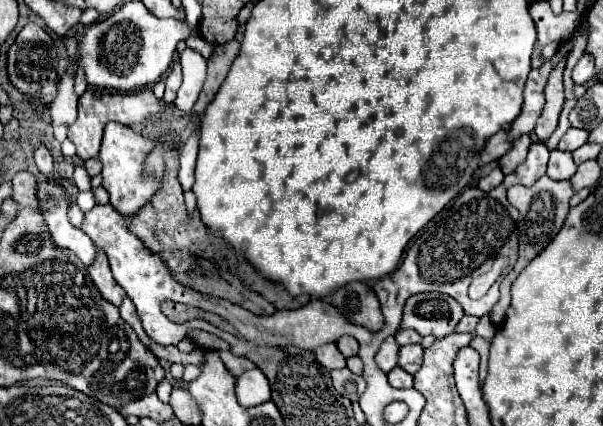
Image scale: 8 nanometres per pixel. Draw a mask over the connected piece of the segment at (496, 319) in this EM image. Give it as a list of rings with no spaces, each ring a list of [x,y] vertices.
[[[542,176],[534,186],[526,188],[526,186],[512,186],[508,190],[508,202],[512,206],[516,206],[520,210],[520,222],[518,222],[518,262],[514,266],[514,270],[500,282],[500,302],[492,308],[490,312],[490,320],[494,326],[500,326],[506,310],[510,306],[510,286],[516,280],[516,276],[532,262],[532,258],[536,258],[546,244],[550,244],[550,240],[560,232],[566,214],[568,214],[568,200],[572,198],[574,190],[570,186],[568,180],[560,180],[554,182],[548,176]]]

